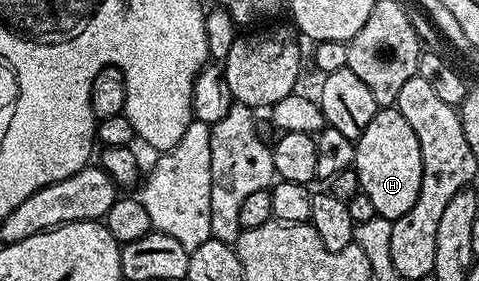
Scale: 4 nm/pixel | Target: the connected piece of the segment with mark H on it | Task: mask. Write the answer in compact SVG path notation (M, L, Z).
M396 106L378 109L367 129L355 141L357 152L352 170L357 173L360 194L371 200L377 213L384 219L398 219L415 205L419 185L423 181L423 157L419 153L419 137L411 129L411 121L397 111Z

